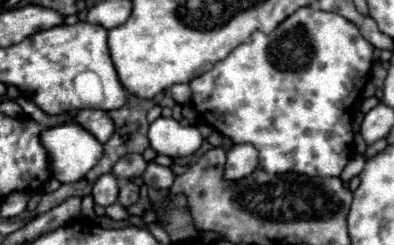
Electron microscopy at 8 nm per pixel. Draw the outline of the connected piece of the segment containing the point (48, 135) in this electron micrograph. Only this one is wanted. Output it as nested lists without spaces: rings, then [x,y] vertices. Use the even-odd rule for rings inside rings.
[[[25,96],[17,98],[19,106],[23,108],[23,112],[33,118],[37,124],[43,126],[41,132],[41,144],[47,148],[49,152],[49,160],[51,160],[51,172],[59,182],[77,182],[81,180],[101,158],[101,148],[103,144],[89,132],[85,132],[85,128],[81,128],[79,124],[71,122],[71,120],[61,120],[59,116],[49,116],[45,114],[37,104],[33,104],[31,100],[27,100]]]

